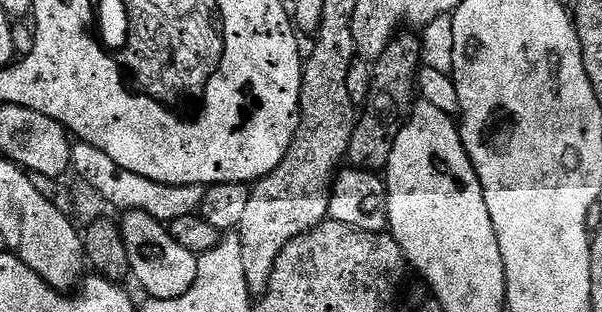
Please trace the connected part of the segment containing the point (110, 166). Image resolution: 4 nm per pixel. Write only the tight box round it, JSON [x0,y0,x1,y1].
[71,142,204,222]

